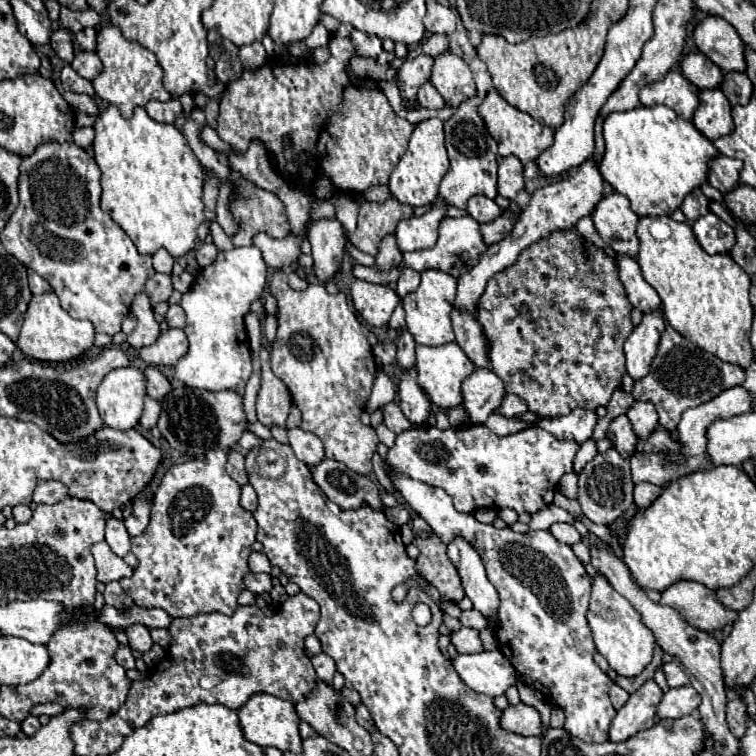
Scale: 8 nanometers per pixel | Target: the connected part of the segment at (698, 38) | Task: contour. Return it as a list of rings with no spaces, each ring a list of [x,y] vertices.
[[[705,17],[695,33],[695,43],[703,55],[707,55],[723,71],[745,71],[747,61],[743,53],[743,41],[735,27],[721,17]]]

